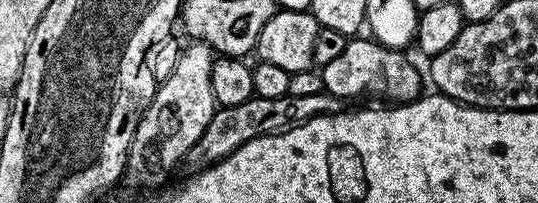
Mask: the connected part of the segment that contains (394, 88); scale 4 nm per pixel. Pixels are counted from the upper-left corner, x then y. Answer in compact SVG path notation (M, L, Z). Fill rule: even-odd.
M361 39L346 40L343 47L343 55L339 55L326 65L320 66L319 72L321 75L321 84L324 92L335 95L342 99L348 97L361 97L364 93L370 93L373 97L386 97L386 102L389 103L404 103L407 101L416 101L418 97L422 96L423 89L421 89L421 77L423 81L423 73L416 69L407 58L405 53L400 49L389 49L385 45L374 39L367 39L367 41L357 41Z

